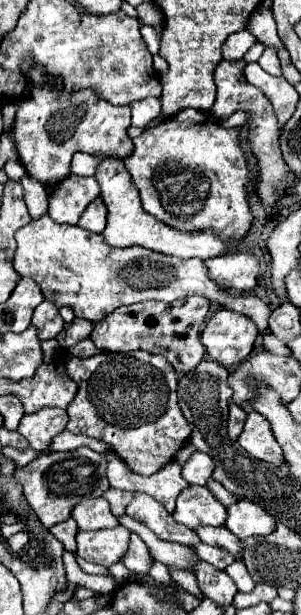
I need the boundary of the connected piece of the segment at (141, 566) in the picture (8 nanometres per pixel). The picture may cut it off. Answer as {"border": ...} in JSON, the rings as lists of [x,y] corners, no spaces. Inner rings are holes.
{"border":[[[131,533],[131,539],[129,539],[129,547],[127,547],[127,553],[123,555],[121,563],[133,571],[133,573],[145,573],[151,565],[151,555],[147,551],[147,545],[139,539],[137,533]]]}

